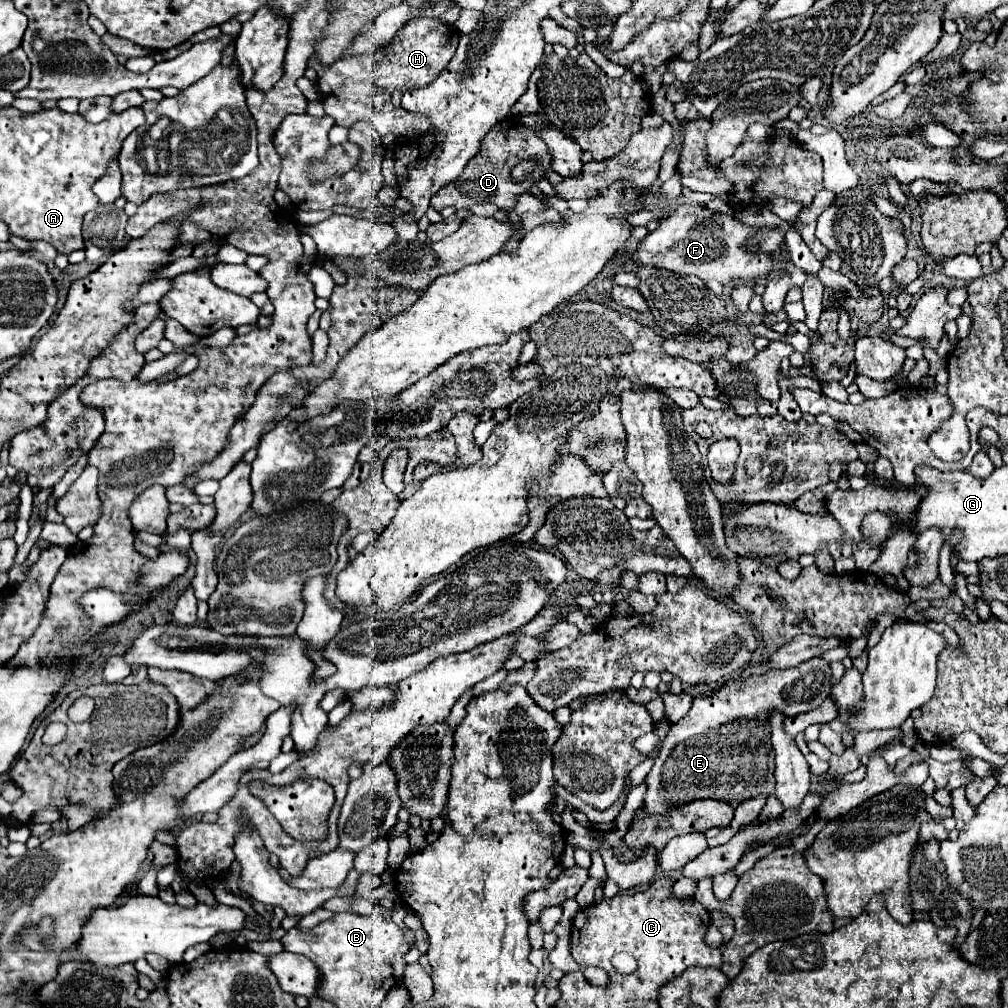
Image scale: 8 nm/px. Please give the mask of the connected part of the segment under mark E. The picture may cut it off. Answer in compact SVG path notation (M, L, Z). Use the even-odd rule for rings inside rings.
M821 657L799 663L789 669L773 669L763 675L753 675L745 679L731 679L715 691L715 695L693 699L689 713L677 721L667 733L659 757L655 759L653 769L647 775L647 793L645 793L645 809L649 813L667 813L673 807L689 803L691 799L721 799L731 807L737 807L741 801L757 797L761 793L771 795L775 789L775 755L771 745L771 727L769 715L779 711L783 715L799 715L807 713L823 703L823 699L831 691L831 667Z

